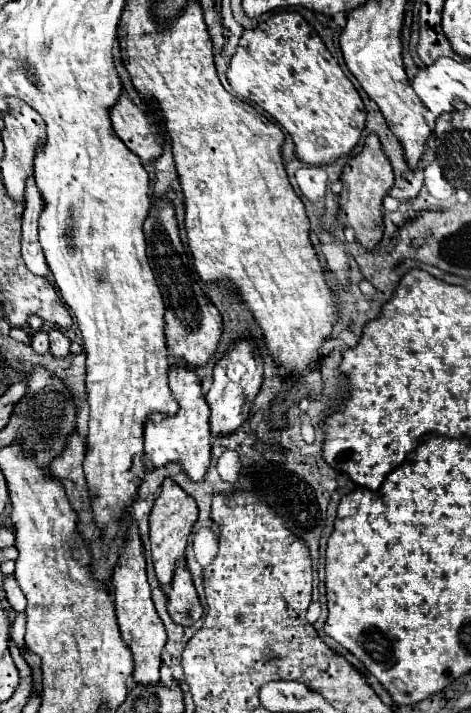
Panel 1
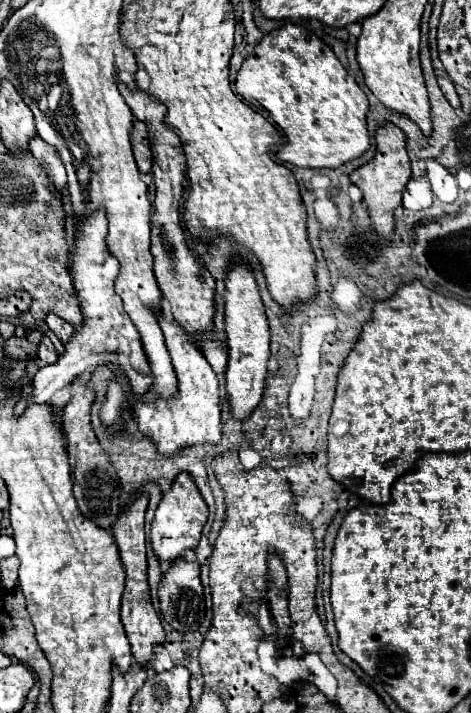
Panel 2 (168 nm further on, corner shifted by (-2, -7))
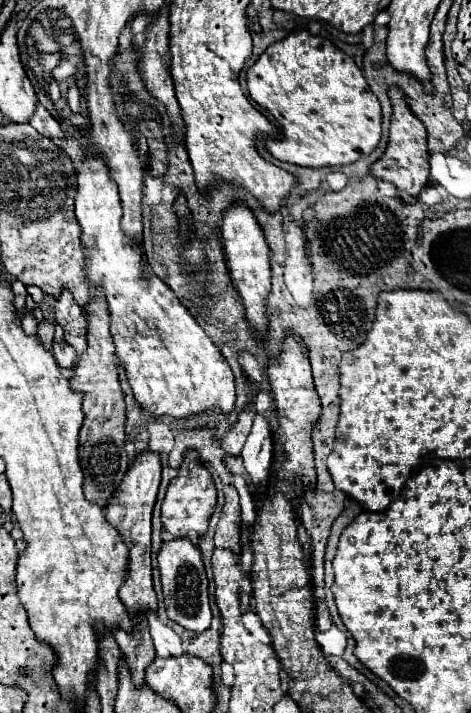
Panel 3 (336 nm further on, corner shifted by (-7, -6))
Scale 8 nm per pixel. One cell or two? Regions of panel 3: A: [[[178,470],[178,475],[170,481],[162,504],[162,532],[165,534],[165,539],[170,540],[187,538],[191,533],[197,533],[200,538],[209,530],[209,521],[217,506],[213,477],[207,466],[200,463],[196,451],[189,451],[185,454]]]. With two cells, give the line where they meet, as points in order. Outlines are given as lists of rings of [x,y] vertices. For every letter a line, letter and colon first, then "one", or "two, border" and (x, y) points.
A: one

